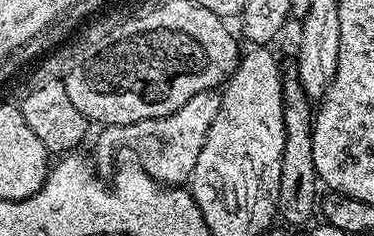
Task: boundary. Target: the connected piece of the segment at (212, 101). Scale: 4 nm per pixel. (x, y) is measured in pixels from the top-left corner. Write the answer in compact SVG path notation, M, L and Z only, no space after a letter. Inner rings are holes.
M218 90L202 91L189 97L189 101L181 105L181 109L165 117L153 117L145 121L137 121L133 125L103 127L99 147L103 151L124 147L146 175L168 187L186 184L193 173L193 165L197 165L197 153L201 153L201 145L207 136L209 125L217 115L220 98Z

